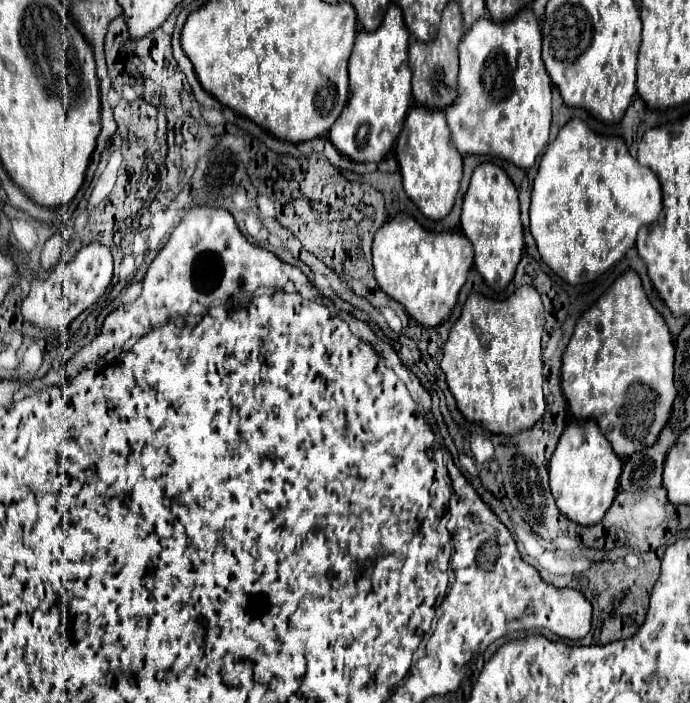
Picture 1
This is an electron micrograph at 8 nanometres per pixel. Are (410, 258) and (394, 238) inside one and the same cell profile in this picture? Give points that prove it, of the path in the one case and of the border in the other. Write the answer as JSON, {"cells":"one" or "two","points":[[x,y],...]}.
{"cells":"one","points":[[392,252]]}

